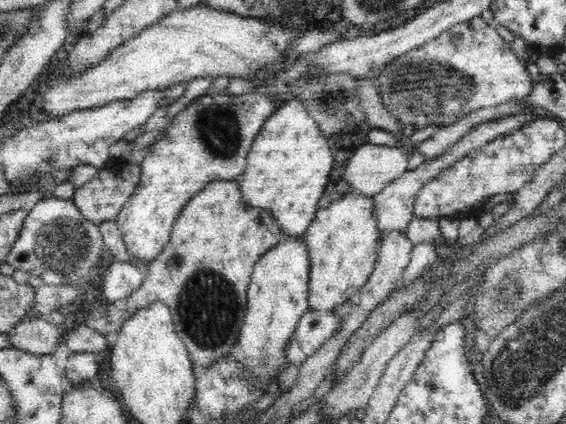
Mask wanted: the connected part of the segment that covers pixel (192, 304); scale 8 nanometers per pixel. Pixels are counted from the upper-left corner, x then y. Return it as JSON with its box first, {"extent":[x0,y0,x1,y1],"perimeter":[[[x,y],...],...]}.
{"extent":[84,179,284,367],"perimeter":[[[234,179],[213,180],[189,199],[172,225],[168,244],[145,271],[146,275],[144,280],[141,280],[140,288],[121,301],[110,302],[106,308],[92,310],[84,324],[103,335],[118,333],[122,323],[140,307],[148,306],[154,301],[162,301],[170,307],[177,335],[186,345],[193,364],[205,367],[228,353],[236,353],[236,341],[245,319],[247,290],[254,265],[263,256],[264,251],[281,241],[284,234],[282,225],[268,211],[246,205],[238,181]]]}

